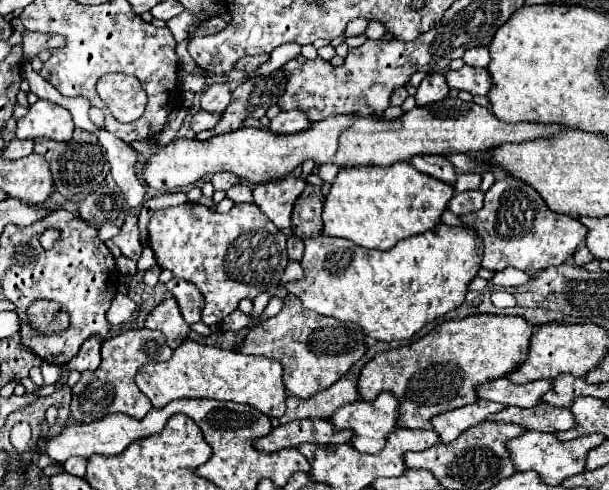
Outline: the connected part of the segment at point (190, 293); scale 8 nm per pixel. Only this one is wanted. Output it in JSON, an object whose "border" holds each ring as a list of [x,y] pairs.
{"border":[[[172,278],[170,282],[166,282],[166,288],[174,296],[174,300],[178,302],[184,320],[188,324],[200,322],[204,300],[202,300],[202,294],[198,292],[198,288],[182,278]]]}

